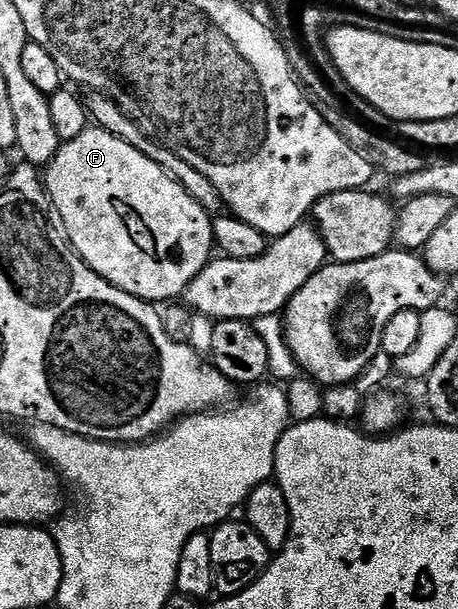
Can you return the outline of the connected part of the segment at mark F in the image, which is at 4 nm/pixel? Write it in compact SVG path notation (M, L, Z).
M89 128L85 132L81 132L81 136L77 136L77 140L62 143L55 159L45 167L45 189L47 197L51 200L54 213L59 213L58 221L61 223L62 233L71 249L93 272L97 272L104 280L111 282L117 288L129 292L134 298L141 298L144 302L152 304L160 304L159 302L167 302L170 298L177 297L178 294L179 297L186 295L187 285L207 267L208 262L212 261L211 250L213 251L215 246L215 227L212 215L203 210L201 204L197 204L197 200L193 200L193 196L189 196L189 192L185 192L185 188L181 188L181 184L177 184L177 180L173 180L156 162L149 160L149 156L145 156L137 148L133 148L133 144L113 136L107 130Z

